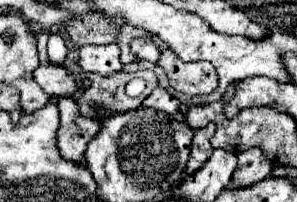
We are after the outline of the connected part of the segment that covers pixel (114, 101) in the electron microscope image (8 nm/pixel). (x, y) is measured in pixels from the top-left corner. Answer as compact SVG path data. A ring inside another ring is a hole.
M138 70L135 73L123 71L110 74L110 76L98 76L98 74L88 74L92 86L82 92L78 98L78 108L84 116L92 118L94 116L94 106L100 110L130 110L138 108L142 101L149 96L152 90L158 85L158 80L154 72L150 70ZM132 78L142 78L146 82L146 89L139 97L126 96L124 86Z

